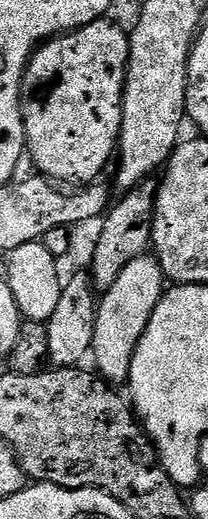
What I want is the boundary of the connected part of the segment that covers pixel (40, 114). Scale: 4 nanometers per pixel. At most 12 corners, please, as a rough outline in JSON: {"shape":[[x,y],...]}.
{"shape":[[108,18],[41,44],[25,149],[50,181],[114,158],[129,36]]}

